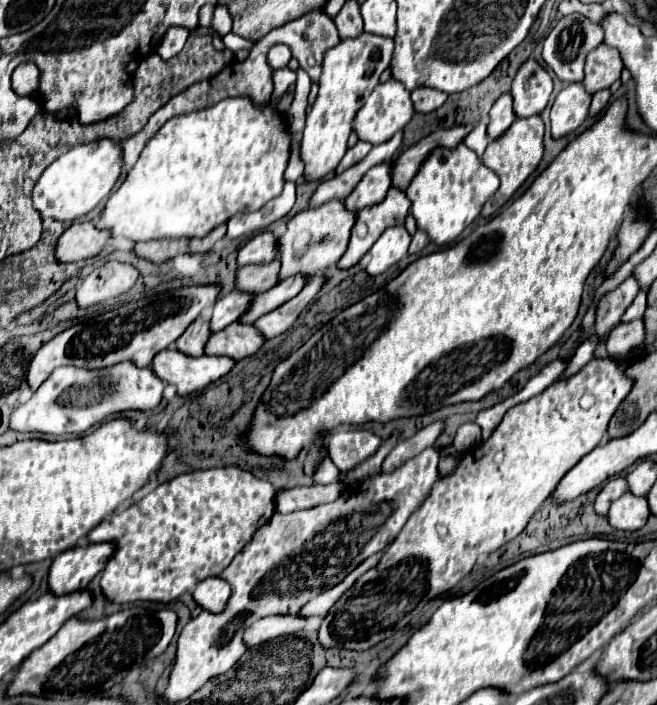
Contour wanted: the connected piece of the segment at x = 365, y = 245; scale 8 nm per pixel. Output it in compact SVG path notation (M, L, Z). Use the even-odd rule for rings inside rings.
M390 188L388 196L378 206L360 210L356 214L356 224L352 228L348 250L340 258L338 268L354 266L372 248L372 244L386 228L404 224L408 210L410 210L410 200L398 188Z

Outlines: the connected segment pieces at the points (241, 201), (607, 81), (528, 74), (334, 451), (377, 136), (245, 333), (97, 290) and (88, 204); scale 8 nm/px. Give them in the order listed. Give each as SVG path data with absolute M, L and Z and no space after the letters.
M248 96L224 98L208 108L174 116L146 144L122 186L106 202L104 214L96 226L110 228L112 236L124 236L134 242L204 238L234 214L260 210L268 200L282 192L286 184L284 172L290 160L290 146L292 136L286 116L276 112L272 104L256 104Z
M600 44L586 56L586 66L584 66L584 86L590 94L610 88L614 80L620 78L624 64L616 48L610 48L606 44Z
M528 58L514 82L512 82L512 98L514 98L514 112L518 118L528 118L540 114L548 104L552 94L552 78L550 74L534 60Z
M335 428L329 438L329 456L332 462L346 472L358 464L358 460L366 460L366 456L374 454L380 446L382 438L376 436L372 430Z
M388 80L378 84L366 104L358 110L354 130L358 132L360 140L382 144L402 130L412 116L414 104L410 100L410 92L406 92L398 80Z
M234 322L224 330L214 332L208 338L204 352L208 356L228 356L232 360L240 360L240 358L252 356L262 344L264 344L264 338L252 324Z
M106 262L100 268L92 270L76 290L78 306L88 308L108 298L116 298L128 292L136 284L136 280L138 270L134 266L122 262Z
M100 138L74 146L44 170L32 192L34 206L42 212L42 218L76 220L96 208L110 194L122 174L122 166L122 146L116 140Z

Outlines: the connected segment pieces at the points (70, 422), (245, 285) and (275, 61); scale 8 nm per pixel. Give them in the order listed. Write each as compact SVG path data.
M128 362L104 370L64 366L56 368L34 392L34 396L12 412L10 428L18 432L42 432L54 436L80 434L114 412L156 408L162 400L162 390L164 382L160 382L150 368L136 368Z
M278 260L270 264L252 264L236 270L236 290L248 294L260 294L270 290L278 282Z
M276 44L276 46L272 46L270 52L268 52L268 64L270 64L270 68L274 68L274 70L276 70L276 68L284 68L290 58L292 58L292 56L290 56L290 48L286 48L284 44Z

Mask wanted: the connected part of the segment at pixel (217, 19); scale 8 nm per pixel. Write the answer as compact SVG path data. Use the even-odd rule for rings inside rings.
M218 4L216 6L214 16L212 16L212 26L220 36L224 36L224 34L228 34L232 30L232 20L230 20L226 4Z

